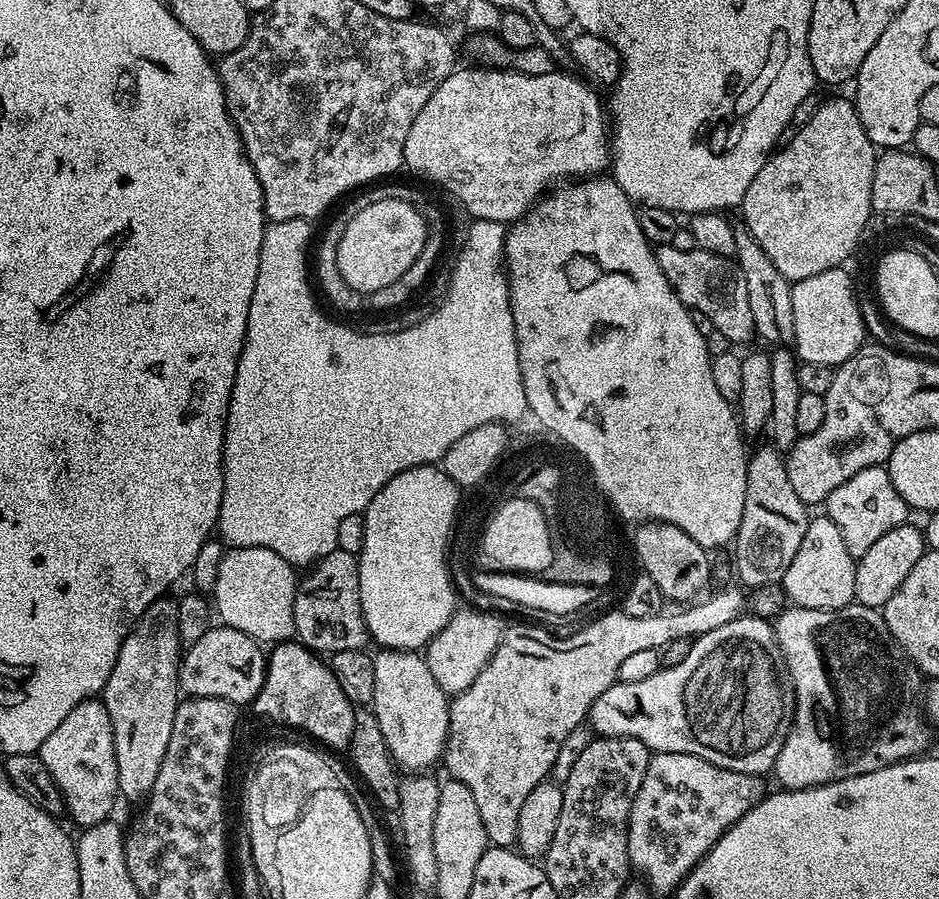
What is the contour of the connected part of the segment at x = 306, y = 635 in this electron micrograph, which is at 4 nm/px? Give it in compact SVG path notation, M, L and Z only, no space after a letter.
M336 548L315 561L312 570L305 580L303 577L299 581L294 598L295 639L317 654L364 648L370 637L360 601L359 559L351 552Z

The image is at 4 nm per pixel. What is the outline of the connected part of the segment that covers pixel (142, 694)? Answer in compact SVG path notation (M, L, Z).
M156 600L128 632L118 650L118 662L102 693L104 709L110 714L114 734L114 758L118 762L118 786L123 799L143 801L162 770L166 746L174 730L174 714L180 691L182 645L178 634L178 603Z

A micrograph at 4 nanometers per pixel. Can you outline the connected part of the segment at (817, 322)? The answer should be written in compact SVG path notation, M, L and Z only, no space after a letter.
M841 266L822 270L822 274L813 274L811 278L802 278L791 285L794 351L803 362L839 366L861 351L866 343L858 292L852 289L852 276L846 269Z

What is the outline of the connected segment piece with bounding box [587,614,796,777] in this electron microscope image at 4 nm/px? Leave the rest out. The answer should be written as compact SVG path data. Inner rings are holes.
M741 614L736 620L727 622L716 630L710 630L692 640L690 654L678 662L678 666L669 668L661 667L659 672L650 674L650 678L645 678L640 682L619 681L594 702L592 709L588 711L587 723L591 731L596 736L629 736L638 738L652 752L673 752L674 754L694 754L698 758L706 758L706 762L714 762L714 766L722 766L726 770L734 770L742 774L763 777L764 772L771 773L776 767L776 759L782 750L782 746L788 737L788 731L792 729L792 720L796 716L796 695L792 689L792 679L788 673L788 668L784 665L784 659L780 653L780 647L776 641L775 627L769 621L758 618L751 614Z

